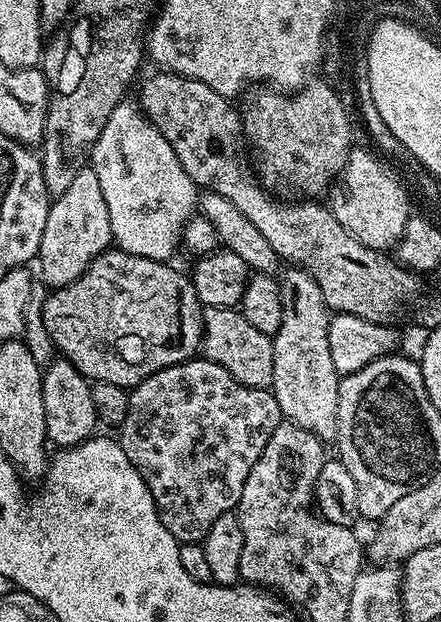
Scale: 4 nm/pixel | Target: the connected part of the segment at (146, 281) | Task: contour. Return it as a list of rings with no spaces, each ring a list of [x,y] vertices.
[[[114,246],[102,252],[73,283],[65,288],[54,289],[43,304],[45,330],[49,332],[49,338],[55,344],[56,349],[82,376],[86,376],[88,381],[99,381],[113,386],[121,386],[128,390],[136,388],[145,378],[157,374],[157,370],[165,370],[169,366],[183,364],[185,361],[192,359],[200,351],[203,342],[203,308],[195,293],[195,287],[191,284],[190,275],[186,271],[178,272],[177,269],[170,268],[171,266],[170,263],[161,260],[150,260],[149,258],[141,258],[137,254],[123,252]]]

